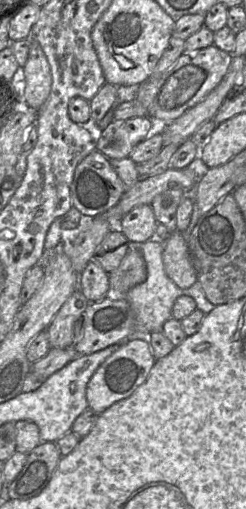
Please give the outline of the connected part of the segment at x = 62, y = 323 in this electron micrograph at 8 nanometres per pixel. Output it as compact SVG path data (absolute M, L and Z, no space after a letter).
M79 288L73 292L46 329L51 348L73 347L74 328L89 304Z

